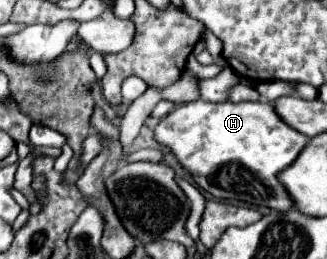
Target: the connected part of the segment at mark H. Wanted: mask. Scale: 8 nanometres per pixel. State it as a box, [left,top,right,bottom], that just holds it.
[155,101,309,211]

